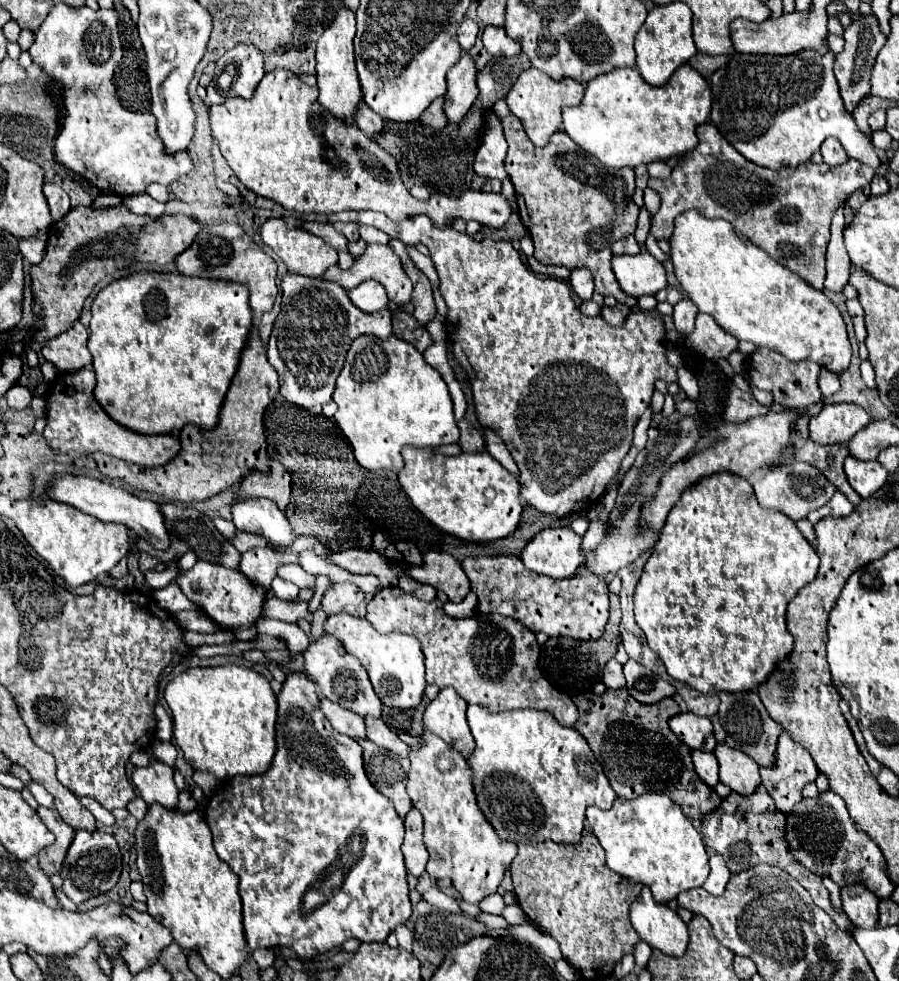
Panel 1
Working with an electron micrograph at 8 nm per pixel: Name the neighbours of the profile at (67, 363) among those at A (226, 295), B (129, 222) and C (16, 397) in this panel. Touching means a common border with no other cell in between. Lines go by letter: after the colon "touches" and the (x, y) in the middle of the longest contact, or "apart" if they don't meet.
A: touches (88, 348)
B: touches (63, 331)
C: apart

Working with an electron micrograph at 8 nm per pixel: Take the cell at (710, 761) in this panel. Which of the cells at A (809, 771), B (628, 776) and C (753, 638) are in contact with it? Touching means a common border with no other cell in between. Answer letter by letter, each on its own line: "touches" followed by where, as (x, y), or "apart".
A: apart
B: touches (697, 773)
C: apart

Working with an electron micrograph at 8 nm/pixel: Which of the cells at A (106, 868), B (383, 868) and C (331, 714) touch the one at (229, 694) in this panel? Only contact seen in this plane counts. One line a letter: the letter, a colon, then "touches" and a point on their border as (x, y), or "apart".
A: apart
B: touches (273, 755)
C: apart

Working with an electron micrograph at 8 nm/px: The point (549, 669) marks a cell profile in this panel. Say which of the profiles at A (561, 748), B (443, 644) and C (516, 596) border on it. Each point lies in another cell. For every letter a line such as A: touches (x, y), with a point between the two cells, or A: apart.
A: apart
B: touches (547, 679)
C: touches (589, 639)

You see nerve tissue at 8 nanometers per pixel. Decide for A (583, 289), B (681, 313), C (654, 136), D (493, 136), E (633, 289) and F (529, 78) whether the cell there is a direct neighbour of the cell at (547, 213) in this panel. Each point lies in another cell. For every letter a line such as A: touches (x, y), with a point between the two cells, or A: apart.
A: touches (589, 272)
B: apart
C: touches (591, 153)
D: touches (506, 150)
E: touches (618, 282)
F: touches (529, 137)

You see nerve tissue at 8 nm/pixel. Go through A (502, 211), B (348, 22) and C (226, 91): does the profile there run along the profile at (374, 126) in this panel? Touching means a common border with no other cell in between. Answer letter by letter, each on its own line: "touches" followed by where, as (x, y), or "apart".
A: touches (362, 131)
B: touches (356, 111)
C: apart

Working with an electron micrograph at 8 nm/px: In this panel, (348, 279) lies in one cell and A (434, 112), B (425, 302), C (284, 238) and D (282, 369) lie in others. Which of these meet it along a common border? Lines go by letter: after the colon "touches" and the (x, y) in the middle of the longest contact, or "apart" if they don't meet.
A: apart
B: touches (404, 271)
C: touches (327, 269)
D: touches (334, 282)

